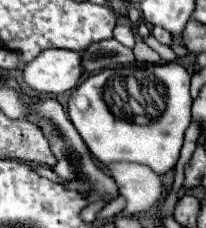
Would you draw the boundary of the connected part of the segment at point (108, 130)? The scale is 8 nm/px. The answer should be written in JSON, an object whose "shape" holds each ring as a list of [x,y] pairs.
{"shape":[[[178,62],[158,64],[158,82],[166,86],[166,110],[158,120],[152,120],[148,126],[138,126],[120,118],[116,110],[116,74],[114,70],[102,70],[98,74],[88,76],[70,96],[68,100],[68,116],[86,142],[92,156],[108,166],[114,162],[138,162],[150,166],[156,174],[166,174],[174,168],[180,156],[180,148],[184,142],[184,132],[190,126],[190,74]]]}

